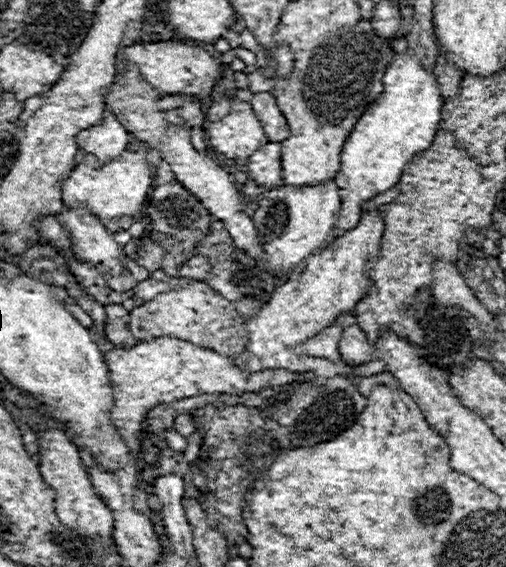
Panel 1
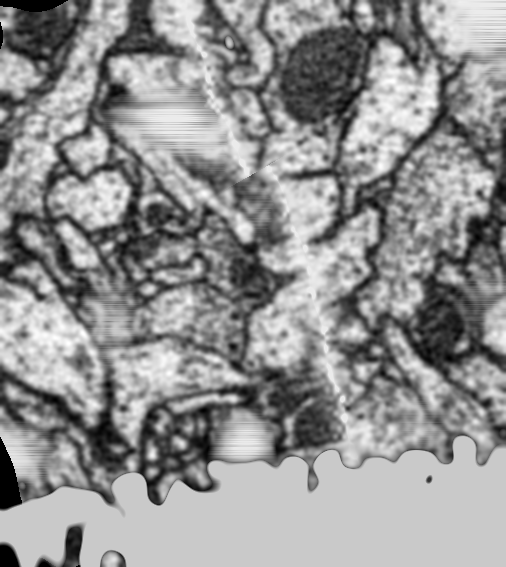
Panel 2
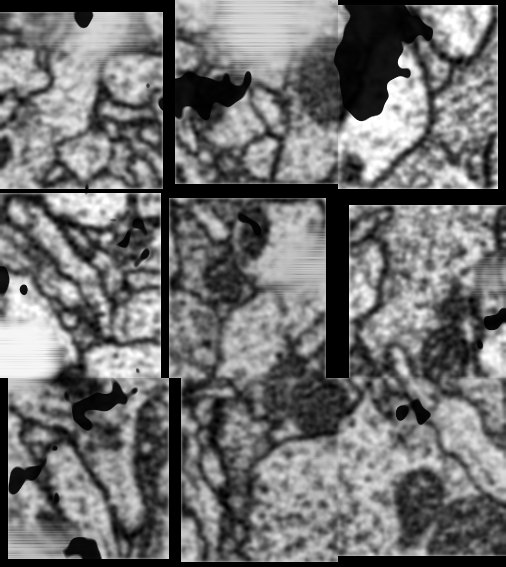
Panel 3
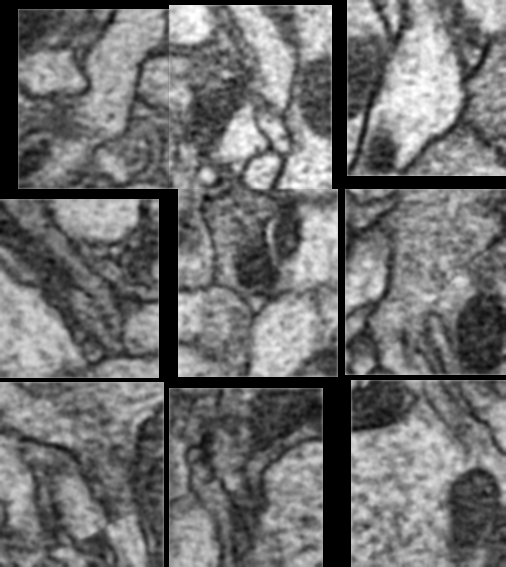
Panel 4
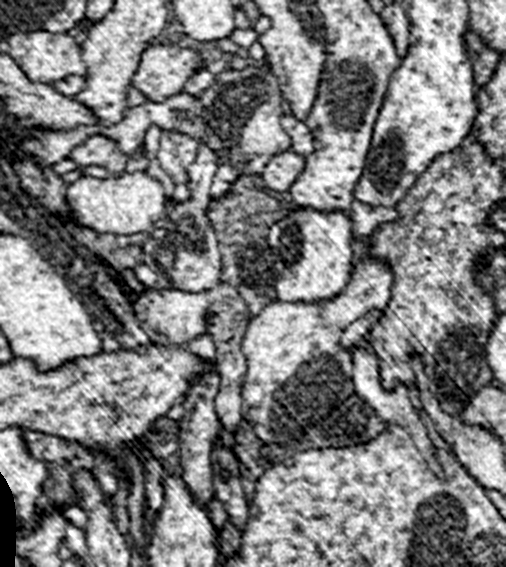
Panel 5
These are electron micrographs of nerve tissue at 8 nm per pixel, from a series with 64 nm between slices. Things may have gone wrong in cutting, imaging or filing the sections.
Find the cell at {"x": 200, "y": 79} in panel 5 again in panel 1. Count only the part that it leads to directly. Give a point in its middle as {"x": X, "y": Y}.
{"x": 192, "y": 114}

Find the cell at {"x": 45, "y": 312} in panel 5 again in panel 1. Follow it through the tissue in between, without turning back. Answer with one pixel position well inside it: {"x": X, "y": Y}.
{"x": 41, "y": 348}

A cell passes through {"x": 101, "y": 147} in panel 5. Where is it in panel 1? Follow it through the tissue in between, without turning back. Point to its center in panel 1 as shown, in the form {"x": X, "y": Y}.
{"x": 107, "y": 139}

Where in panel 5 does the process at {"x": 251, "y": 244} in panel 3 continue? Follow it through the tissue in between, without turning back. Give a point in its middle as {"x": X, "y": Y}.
{"x": 314, "y": 248}

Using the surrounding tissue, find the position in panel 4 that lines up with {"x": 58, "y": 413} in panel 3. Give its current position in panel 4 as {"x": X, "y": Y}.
{"x": 59, "y": 431}

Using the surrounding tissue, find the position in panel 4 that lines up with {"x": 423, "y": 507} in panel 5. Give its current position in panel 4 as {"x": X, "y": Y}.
{"x": 457, "y": 484}

